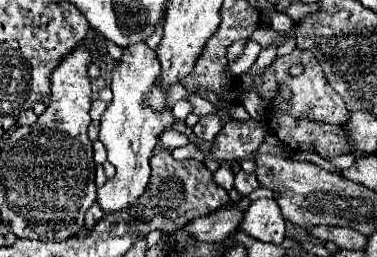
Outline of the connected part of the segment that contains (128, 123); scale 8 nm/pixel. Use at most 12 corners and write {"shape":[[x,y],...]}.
{"shape":[[145,43],[123,51],[99,141],[115,177],[97,189],[105,215],[131,209],[149,157],[175,123],[141,105],[161,75]]}

